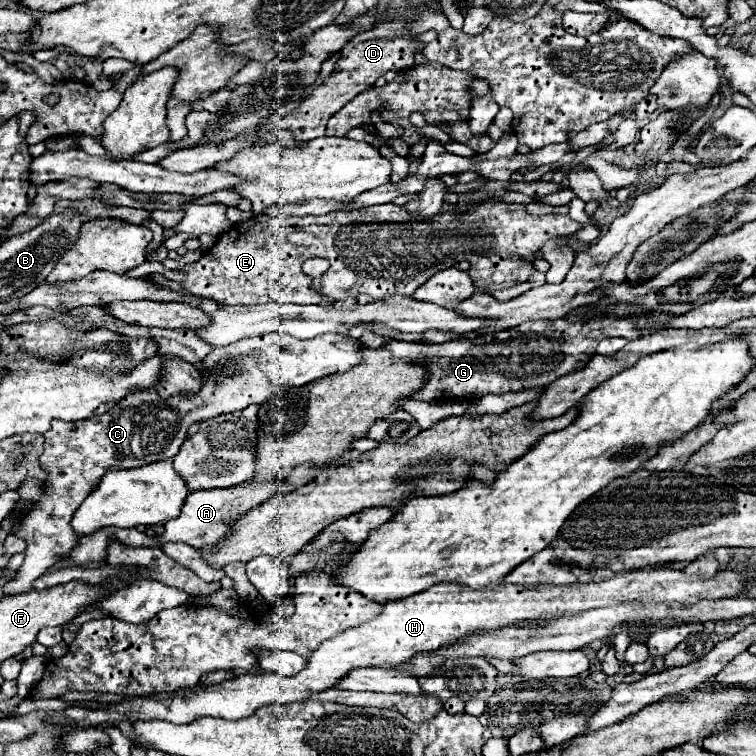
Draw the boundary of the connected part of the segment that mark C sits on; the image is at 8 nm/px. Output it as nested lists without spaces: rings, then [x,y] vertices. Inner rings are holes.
[[[268,332],[242,338],[224,348],[214,348],[202,360],[206,374],[200,374],[202,388],[198,394],[176,394],[164,400],[156,388],[136,388],[136,392],[128,392],[124,400],[116,402],[102,416],[90,416],[76,424],[52,420],[52,428],[44,434],[44,452],[40,456],[40,466],[48,472],[48,478],[44,480],[44,496],[40,496],[36,506],[32,506],[10,530],[10,534],[26,542],[26,552],[24,564],[14,580],[4,584],[4,592],[28,592],[38,576],[74,550],[80,536],[72,530],[70,520],[108,470],[140,468],[144,464],[174,458],[186,440],[190,424],[238,412],[250,404],[262,404],[280,390],[304,386],[334,372],[346,372],[360,362],[360,352],[362,346],[358,340],[340,334],[320,334],[312,340],[300,340],[286,332]]]

